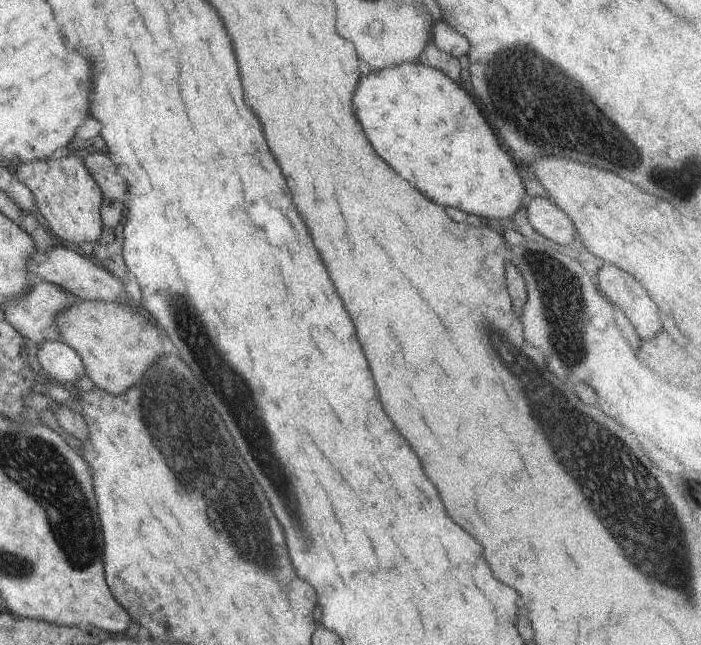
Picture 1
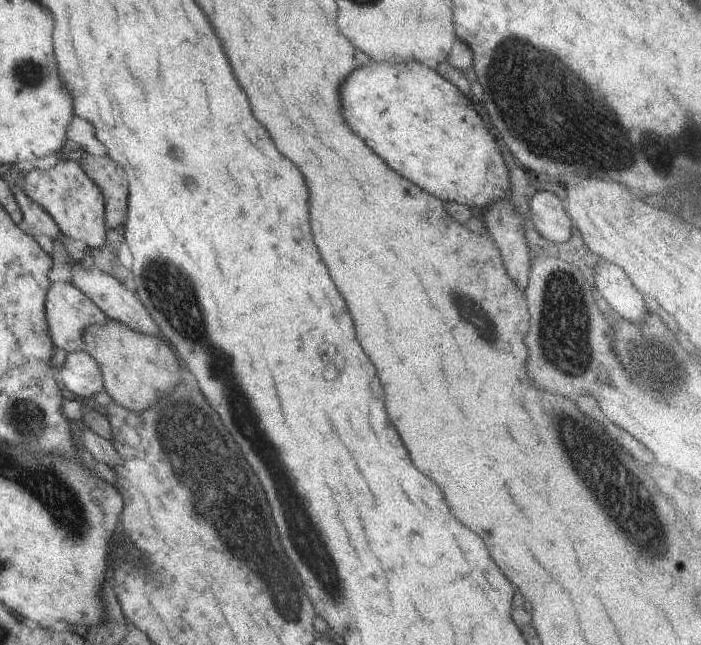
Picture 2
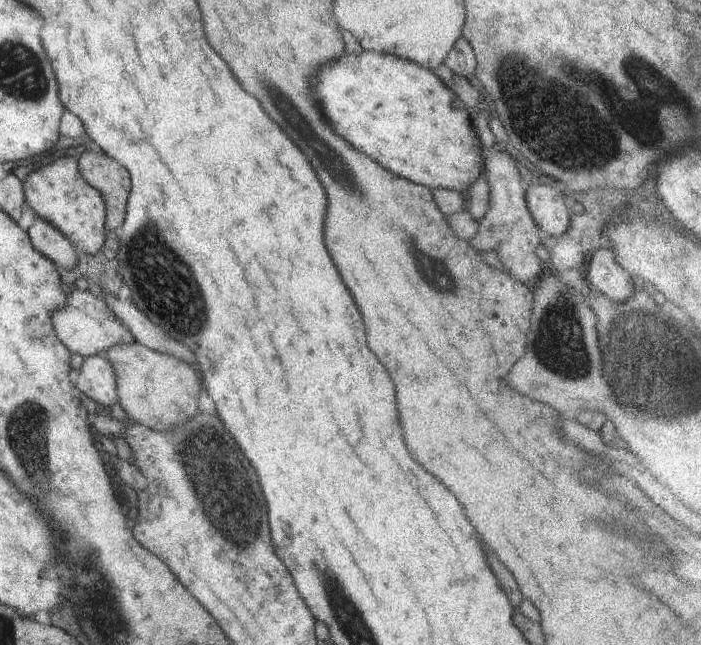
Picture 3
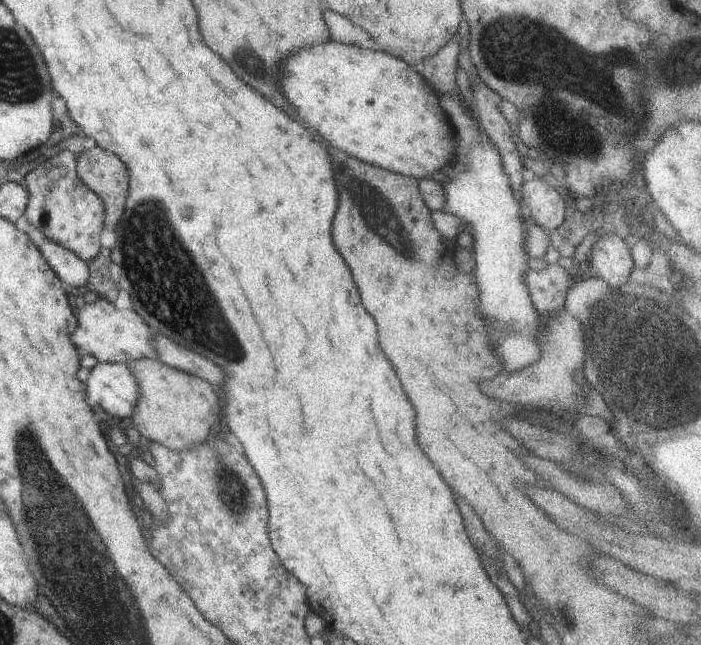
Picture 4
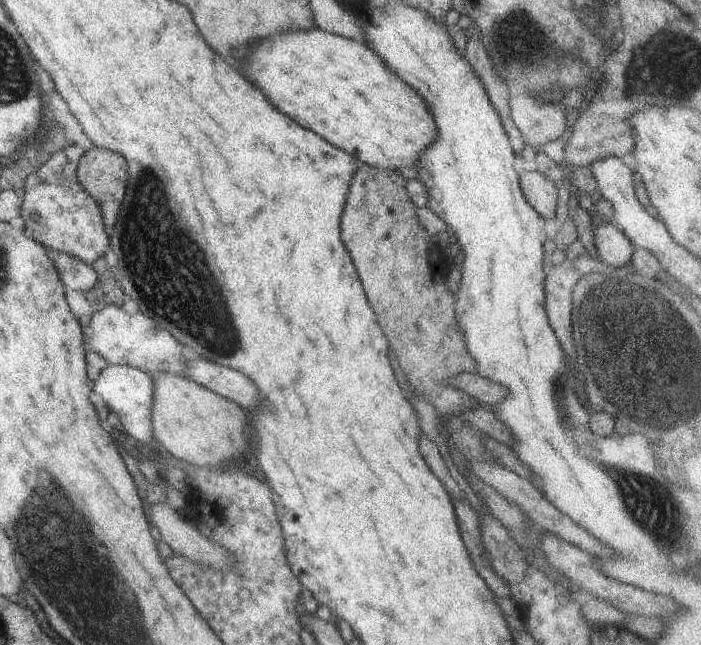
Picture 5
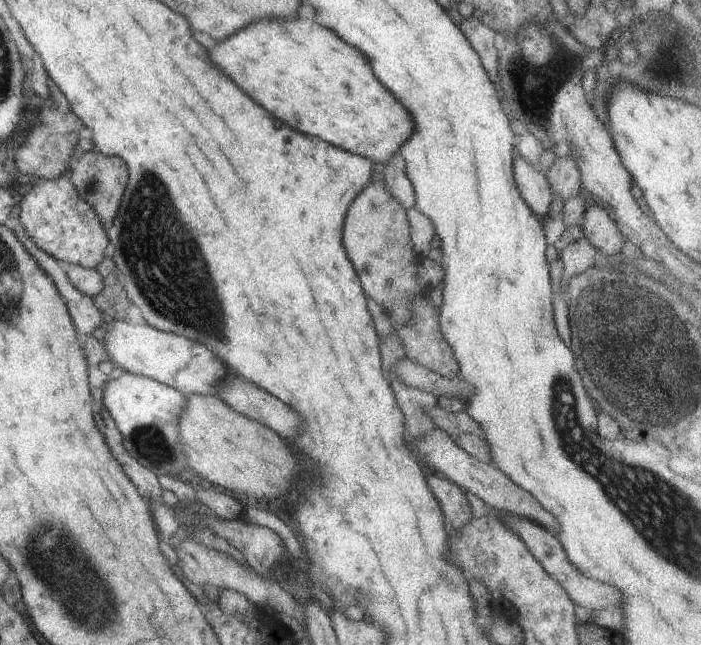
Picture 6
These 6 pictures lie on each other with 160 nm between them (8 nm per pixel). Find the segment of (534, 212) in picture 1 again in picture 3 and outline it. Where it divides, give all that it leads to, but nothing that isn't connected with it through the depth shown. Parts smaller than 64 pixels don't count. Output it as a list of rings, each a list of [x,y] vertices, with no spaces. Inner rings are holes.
[[[541,183],[530,184],[526,187],[525,199],[542,233],[557,237],[568,230],[571,212],[562,194],[553,187]]]

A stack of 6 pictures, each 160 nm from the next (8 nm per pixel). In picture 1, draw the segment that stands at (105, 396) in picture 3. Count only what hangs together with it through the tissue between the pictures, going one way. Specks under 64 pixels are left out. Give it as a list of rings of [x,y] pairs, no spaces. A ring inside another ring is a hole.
[[[60,341],[39,343],[38,360],[43,368],[43,377],[52,382],[73,384],[80,378],[86,378],[87,372],[82,359],[75,350]]]

